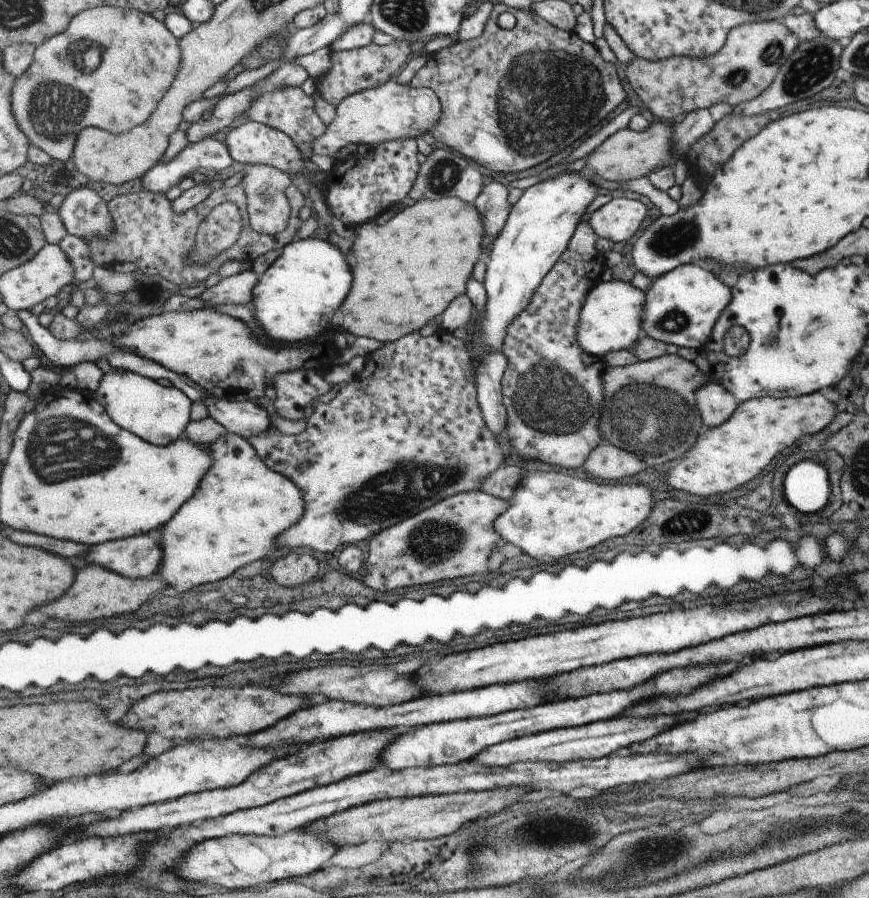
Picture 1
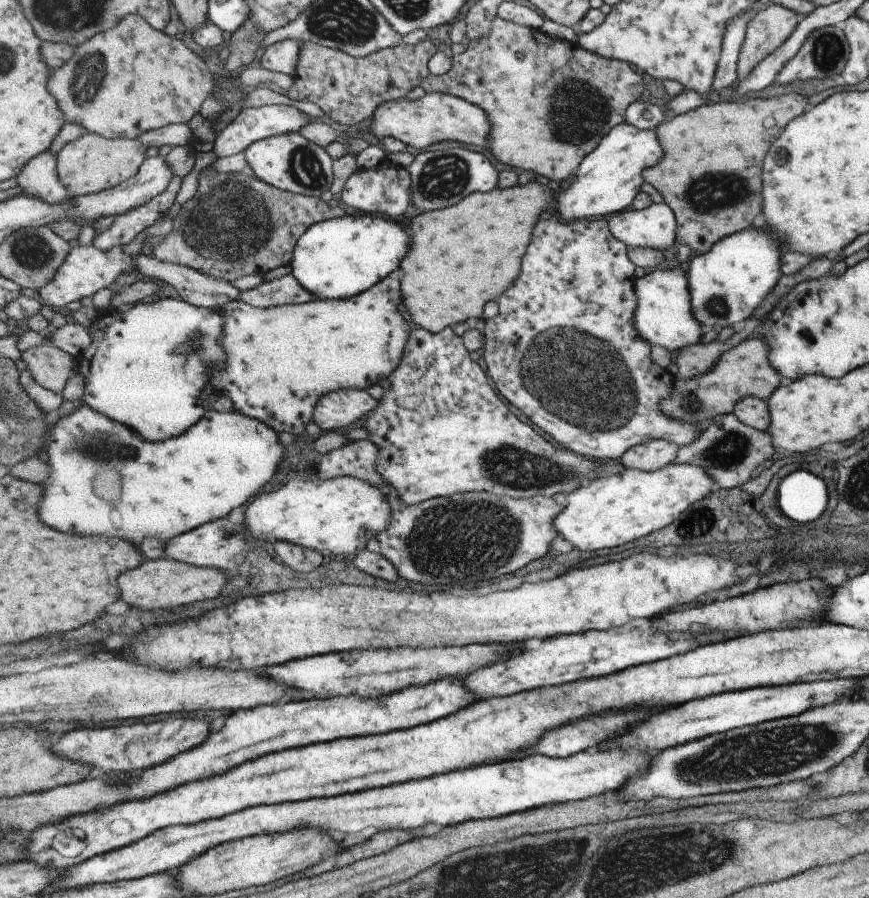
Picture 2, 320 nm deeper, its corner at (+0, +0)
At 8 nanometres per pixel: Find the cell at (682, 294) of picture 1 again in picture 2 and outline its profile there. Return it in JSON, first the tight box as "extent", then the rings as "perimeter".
{"extent":[686,224,782,330],"perimeter":[[[756,224],[721,238],[703,254],[689,258],[686,272],[691,312],[705,330],[713,326],[736,326],[749,317],[773,290],[782,274],[779,271],[780,242]]]}

